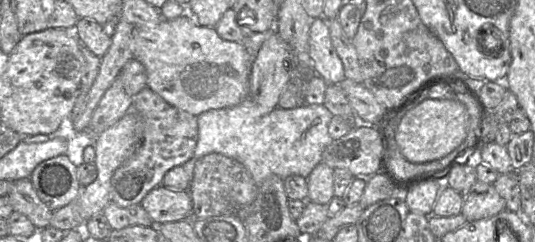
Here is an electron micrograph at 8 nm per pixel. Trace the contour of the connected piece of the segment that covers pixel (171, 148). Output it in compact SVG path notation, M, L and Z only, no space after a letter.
M146 86L132 97L131 110L142 122L141 140L133 154L111 178L111 201L120 207L140 204L154 188L162 184L165 174L189 161L198 141L198 117L167 103Z

